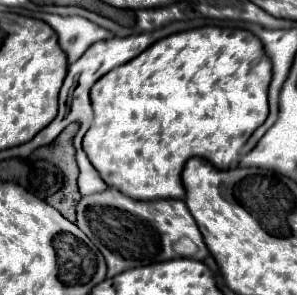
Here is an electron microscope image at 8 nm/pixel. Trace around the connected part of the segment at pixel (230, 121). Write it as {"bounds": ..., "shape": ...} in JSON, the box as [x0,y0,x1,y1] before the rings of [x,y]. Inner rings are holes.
{"bounds":[83,26,271,200],"shape":[[[203,26],[171,34],[147,48],[131,62],[107,72],[93,88],[95,120],[83,138],[83,150],[107,186],[135,200],[185,198],[181,170],[193,156],[207,158],[219,168],[229,168],[241,146],[265,122],[269,114],[267,88],[271,60],[263,44],[249,30]]]}

